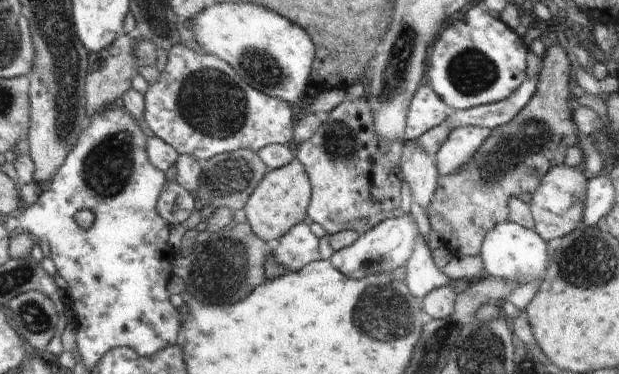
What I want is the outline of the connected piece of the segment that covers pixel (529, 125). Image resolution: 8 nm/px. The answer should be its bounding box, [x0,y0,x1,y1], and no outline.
[427,45,578,257]

